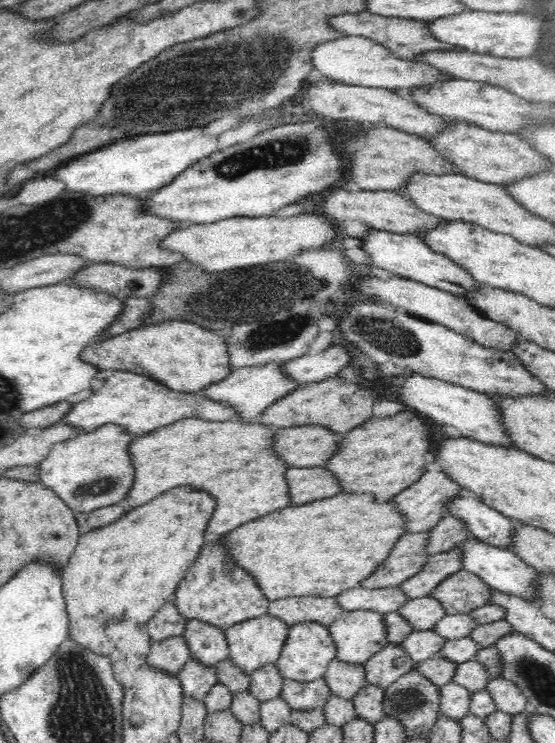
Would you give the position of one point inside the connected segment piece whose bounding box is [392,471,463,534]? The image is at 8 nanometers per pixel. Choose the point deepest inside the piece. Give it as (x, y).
(423, 504)

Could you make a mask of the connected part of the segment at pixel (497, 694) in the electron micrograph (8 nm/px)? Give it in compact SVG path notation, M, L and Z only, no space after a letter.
M500 676L490 680L485 689L494 699L494 705L498 711L513 715L522 713L527 707L527 698L522 690L508 679Z

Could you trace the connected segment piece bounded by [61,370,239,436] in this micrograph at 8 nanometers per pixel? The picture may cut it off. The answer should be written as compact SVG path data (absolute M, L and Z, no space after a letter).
M118 370L112 378L106 378L104 386L98 392L94 392L88 400L74 403L70 413L66 414L61 423L75 426L80 432L92 431L112 423L126 427L128 433L138 436L154 432L162 426L174 424L184 418L224 422L238 420L239 415L235 408L227 406L226 403L208 399L200 391L185 393L170 390L146 375Z

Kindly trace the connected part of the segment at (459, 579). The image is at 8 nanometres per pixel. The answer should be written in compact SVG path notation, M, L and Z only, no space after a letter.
M462 569L440 582L430 596L442 603L446 614L453 615L470 613L490 603L492 590L478 575Z

